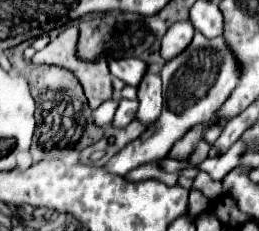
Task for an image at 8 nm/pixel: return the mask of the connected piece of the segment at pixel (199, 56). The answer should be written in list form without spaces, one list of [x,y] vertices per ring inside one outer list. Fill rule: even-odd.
[[[195,32],[195,38],[189,44],[189,48],[185,52],[181,52],[177,58],[169,60],[161,70],[167,104],[163,104],[163,112],[161,112],[159,120],[153,126],[149,126],[137,140],[129,142],[125,148],[121,148],[105,164],[105,170],[111,174],[125,176],[129,170],[133,170],[141,164],[167,156],[173,142],[177,142],[191,126],[207,122],[211,118],[213,110],[217,110],[227,100],[231,90],[237,86],[237,78],[239,78],[239,66],[233,58],[231,50],[227,48],[225,40],[223,38],[207,40],[201,32]]]

